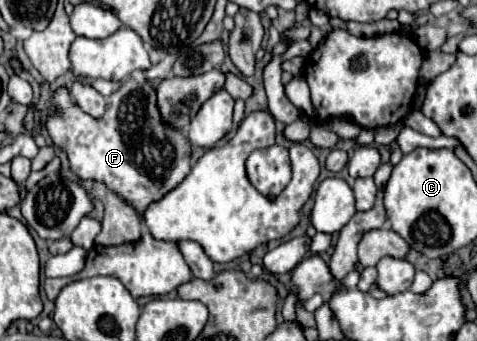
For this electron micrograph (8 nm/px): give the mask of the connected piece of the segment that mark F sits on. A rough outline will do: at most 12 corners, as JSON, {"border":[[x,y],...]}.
{"border":[[149,82],[99,120],[57,88],[45,128],[79,180],[139,216],[191,170]]}

